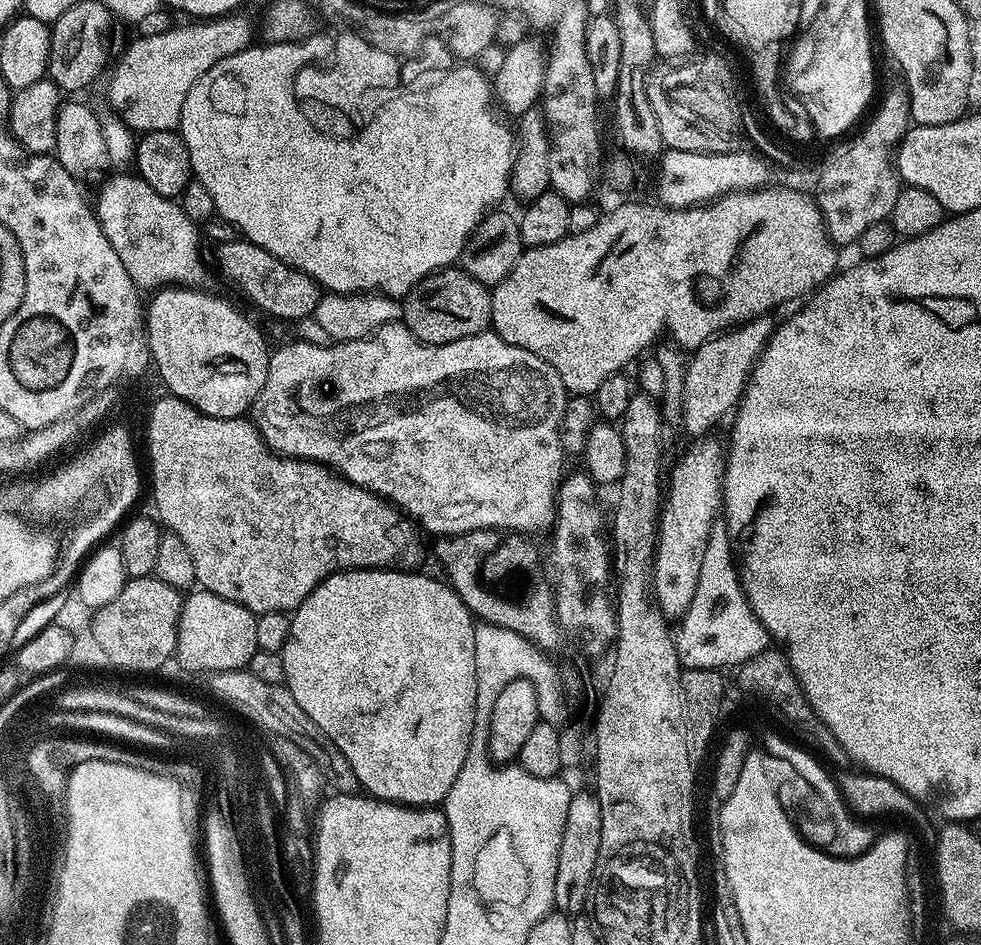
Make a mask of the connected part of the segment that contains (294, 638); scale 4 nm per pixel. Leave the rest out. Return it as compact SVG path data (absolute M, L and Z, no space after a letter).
M349 568L346 572L336 572L332 576L328 576L320 585L308 595L304 601L296 607L295 612L291 613L290 634L288 640L284 643L284 684L290 690L290 694L294 694L294 702L298 702L298 706L302 706L302 710L306 710L306 714L313 720L314 726L318 726L318 730L322 730L322 734L326 734L326 738L330 738L330 742L334 742L334 746L338 746L338 750L342 750L342 754L346 758L346 762L350 762L350 770L354 770L354 774L358 778L361 789L367 795L378 799L387 800L394 804L402 804L405 806L436 806L446 798L446 794L450 790L450 786L454 786L454 778L458 778L458 770L462 770L462 762L466 762L466 750L470 750L470 734L474 730L474 698L476 697L476 675L474 674L474 630L477 621L474 619L472 611L462 602L462 598L452 588L452 585L443 579L435 580L432 576L419 576L421 573L416 570L393 570L390 568Z

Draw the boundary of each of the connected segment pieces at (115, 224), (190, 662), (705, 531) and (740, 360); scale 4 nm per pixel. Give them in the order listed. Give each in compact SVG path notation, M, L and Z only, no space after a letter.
M139 175L112 176L100 188L100 197L94 200L96 219L100 221L102 230L114 246L114 254L122 258L122 266L126 266L126 274L134 281L137 289L152 288L159 290L165 286L200 286L204 280L204 264L200 261L200 240L202 232L197 221L191 220L175 199L150 190L145 180Z
M189 591L180 605L175 659L180 659L192 672L215 674L243 669L258 650L254 638L255 625L256 616L238 602L230 602L213 592Z
M700 438L684 456L681 464L672 468L672 481L666 484L666 501L658 519L658 543L654 557L654 567L650 572L650 588L654 593L654 603L660 613L669 621L679 621L694 602L694 590L698 590L698 574L702 570L702 554L706 554L706 538L710 534L710 526L717 519L722 508L722 481L726 463L726 448L716 440Z
M771 315L758 316L755 320L749 320L747 324L740 325L727 332L721 332L706 341L702 347L695 349L691 353L692 361L686 373L685 392L682 398L682 418L684 419L683 431L688 431L692 438L700 438L705 435L707 428L712 428L724 415L731 413L740 403L740 397L744 395L744 390L748 386L748 377L752 375L752 370L756 366L756 361L760 359L760 354L767 344L769 336L772 334L774 320Z

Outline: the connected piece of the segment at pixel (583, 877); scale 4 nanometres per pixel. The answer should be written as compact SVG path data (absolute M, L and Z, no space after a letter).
M591 791L573 793L570 807L566 812L566 826L562 830L562 846L558 850L558 874L554 878L554 905L561 913L580 914L585 911L590 900L590 889L593 877L596 875L596 863L599 858L600 843L602 842L601 804L595 793Z

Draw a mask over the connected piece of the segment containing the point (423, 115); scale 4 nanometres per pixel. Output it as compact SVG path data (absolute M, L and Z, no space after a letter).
M313 34L307 40L299 42L289 42L287 44L270 44L265 43L264 48L256 48L256 46L249 46L246 50L242 50L238 54L234 54L230 58L222 58L214 66L210 66L210 70L206 70L206 74L202 74L202 78L198 78L198 82L194 82L194 86L190 86L190 94L186 94L186 102L182 102L182 118L180 119L179 134L186 142L186 150L190 150L190 166L192 167L192 175L195 179L202 182L202 186L206 186L206 190L210 190L210 194L214 194L214 206L217 213L226 218L230 222L234 222L234 226L239 230L241 237L248 240L251 244L262 246L262 250L266 250L270 254L274 254L274 258L278 258L282 262L286 262L292 268L298 268L300 271L312 277L321 289L327 290L332 294L347 294L349 292L370 292L379 289L385 296L394 296L403 298L408 295L412 285L424 279L425 276L431 276L434 272L439 272L449 266L455 265L459 261L464 243L468 241L468 237L472 235L476 225L484 219L486 213L503 198L504 192L509 191L510 177L512 175L512 158L514 155L514 136L508 133L508 128L504 124L499 124L496 121L496 116L492 113L492 104L494 108L494 96L490 91L489 77L480 73L475 66L456 66L460 68L447 69L443 73L444 84L440 84L440 88L432 88L432 92L426 93L422 99L418 101L418 108L420 112L404 112L408 110L393 110L382 114L372 124L372 128L368 128L368 132L364 132L364 136L360 136L360 140L356 140L356 144L332 144L332 140L323 140L322 137L316 136L316 132L312 132L312 127L309 124L304 124L304 116L296 116L296 104L294 102L294 94L296 93L296 85L298 77L302 71L302 66L312 66L316 60L316 52L324 52L324 54L331 53L332 45L334 43L333 37L320 36L321 34Z

